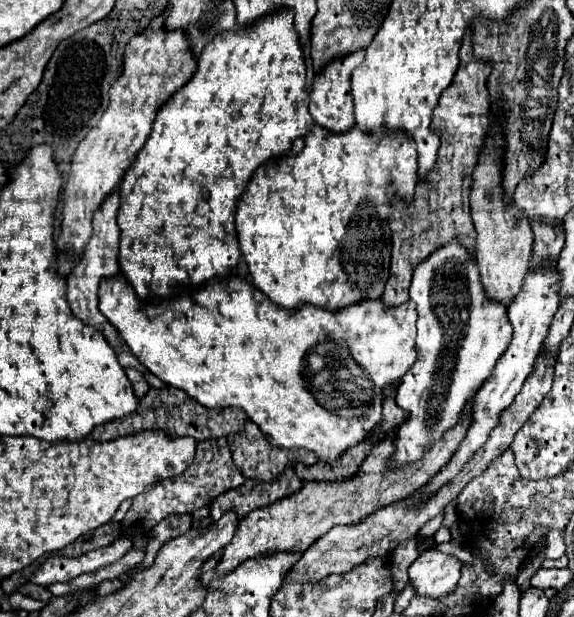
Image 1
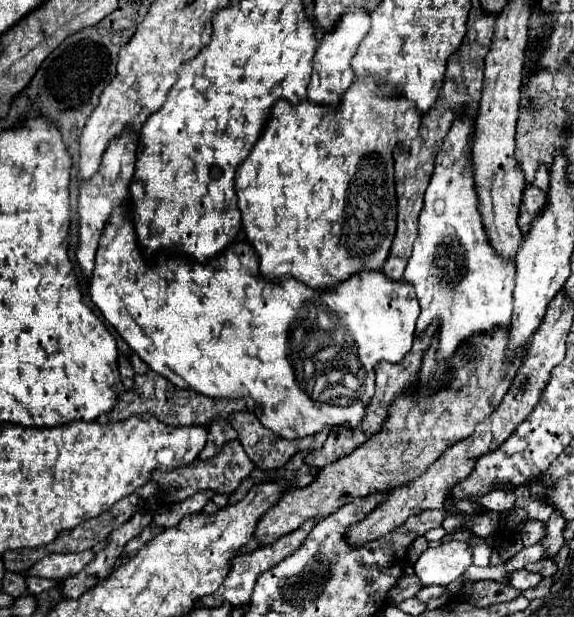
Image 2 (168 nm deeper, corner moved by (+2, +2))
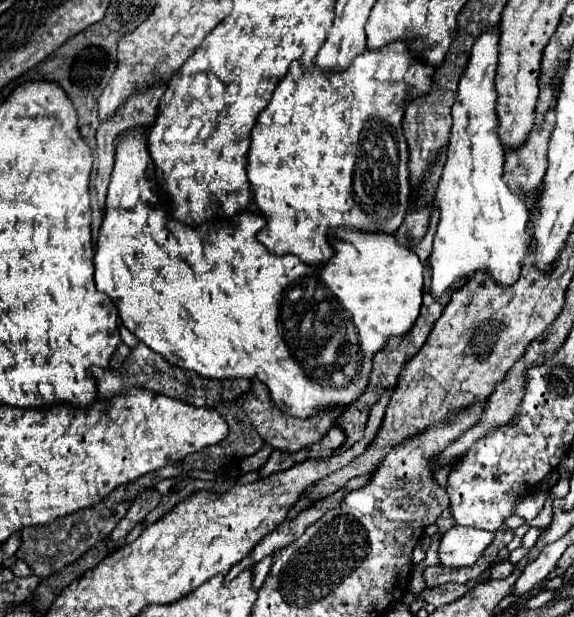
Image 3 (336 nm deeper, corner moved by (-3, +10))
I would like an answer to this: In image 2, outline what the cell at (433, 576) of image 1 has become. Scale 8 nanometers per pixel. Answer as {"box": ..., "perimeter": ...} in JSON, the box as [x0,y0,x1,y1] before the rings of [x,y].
{"box":[415,542,473,586],"perimeter":[[[443,542],[439,548],[427,548],[415,562],[415,574],[425,586],[447,586],[473,564],[471,546],[467,542]]]}

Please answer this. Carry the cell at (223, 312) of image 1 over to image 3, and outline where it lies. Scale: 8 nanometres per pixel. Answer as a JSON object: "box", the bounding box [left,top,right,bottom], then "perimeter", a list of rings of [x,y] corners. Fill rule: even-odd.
{"box":[94,132,424,418],"perimeter":[[[128,132],[126,136],[118,138],[118,146],[116,146],[116,164],[114,164],[114,172],[112,172],[110,186],[108,186],[106,212],[104,212],[104,220],[102,220],[100,234],[98,234],[96,254],[94,254],[96,288],[112,300],[112,304],[118,308],[120,320],[140,342],[144,342],[148,348],[154,348],[154,352],[158,352],[160,356],[166,356],[166,360],[170,360],[170,364],[178,364],[178,368],[186,368],[190,372],[196,372],[196,374],[206,376],[206,378],[216,378],[216,380],[226,380],[226,378],[230,378],[230,380],[232,378],[258,380],[268,388],[272,404],[276,408],[282,408],[282,412],[286,410],[290,416],[298,416],[298,418],[316,416],[320,410],[336,408],[338,404],[348,406],[354,400],[358,400],[358,396],[362,396],[362,392],[366,390],[374,354],[380,348],[386,346],[390,336],[404,336],[414,326],[414,322],[420,314],[422,294],[424,294],[422,292],[422,272],[424,272],[422,262],[416,256],[416,252],[398,246],[396,238],[390,236],[390,234],[362,234],[362,232],[356,232],[356,230],[346,230],[346,232],[336,230],[334,240],[330,238],[330,242],[336,250],[336,256],[322,266],[322,270],[324,270],[322,272],[320,268],[308,268],[308,264],[300,262],[296,256],[274,256],[274,254],[270,254],[256,238],[256,234],[260,232],[260,228],[264,224],[266,224],[266,220],[260,214],[250,214],[250,212],[240,212],[240,214],[226,218],[226,220],[206,222],[198,228],[194,228],[194,226],[188,228],[182,222],[176,222],[174,218],[170,218],[168,216],[168,204],[158,194],[158,188],[156,188],[156,182],[154,182],[154,164],[148,156],[148,150],[146,150],[146,134],[144,132]],[[332,308],[346,308],[348,314],[352,316],[352,322],[356,324],[358,332],[348,330],[346,334],[342,334],[342,336],[346,336],[344,338],[346,340],[346,356],[338,356],[334,364],[326,364],[324,354],[334,344],[332,334],[342,332],[342,328],[344,328],[344,324],[342,324],[344,312],[338,312],[338,316],[334,316]]]}

